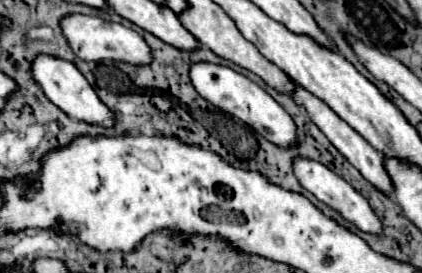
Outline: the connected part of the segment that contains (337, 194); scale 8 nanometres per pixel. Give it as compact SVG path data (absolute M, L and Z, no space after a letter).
M293 157L293 171L295 171L295 177L299 179L299 183L311 191L319 201L327 203L331 209L335 209L337 213L341 213L347 221L355 223L361 231L367 231L367 233L381 233L381 221L379 217L373 213L373 209L369 207L367 199L363 195L359 195L343 177L339 177L337 173L333 173L329 167L325 167L323 163L319 161L313 161L313 159L307 159L307 157Z

